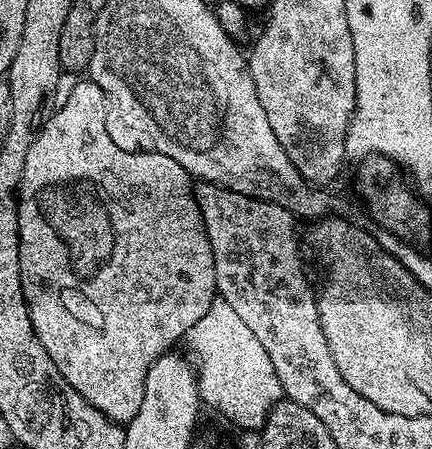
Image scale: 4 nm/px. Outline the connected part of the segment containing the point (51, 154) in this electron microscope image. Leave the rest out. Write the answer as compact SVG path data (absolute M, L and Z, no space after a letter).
M80 80L77 88L69 92L69 100L65 104L54 107L44 122L39 134L33 140L33 148L29 148L29 156L25 156L25 172L21 172L19 185L19 231L21 232L21 288L25 292L25 300L29 308L29 316L41 344L45 344L45 352L57 364L61 376L71 387L93 408L106 414L109 420L126 424L141 412L141 400L145 396L145 376L149 376L149 368L161 355L168 353L175 341L186 339L189 328L209 312L209 308L217 301L215 289L215 261L213 248L209 244L207 229L203 223L203 213L199 210L199 202L195 198L195 186L189 172L177 164L177 160L169 160L169 156L159 154L155 150L122 150L113 144L107 131L107 98L90 80Z

